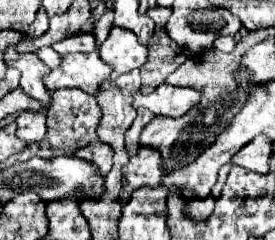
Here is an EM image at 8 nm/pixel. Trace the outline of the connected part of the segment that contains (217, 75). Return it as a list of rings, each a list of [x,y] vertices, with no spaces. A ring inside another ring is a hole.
[[[213,49],[213,51],[205,51],[201,55],[195,55],[195,57],[189,57],[177,71],[173,71],[165,79],[165,83],[171,83],[177,87],[205,89],[205,97],[203,97],[201,105],[193,107],[187,115],[183,115],[179,119],[157,117],[143,129],[139,145],[159,151],[161,163],[163,163],[163,173],[171,173],[173,169],[191,165],[225,129],[229,117],[233,117],[233,113],[237,113],[237,109],[241,109],[241,101],[245,99],[245,89],[249,89],[249,85],[253,85],[253,83],[237,81],[233,77],[239,61],[241,61],[239,51],[221,53],[221,51]]]

